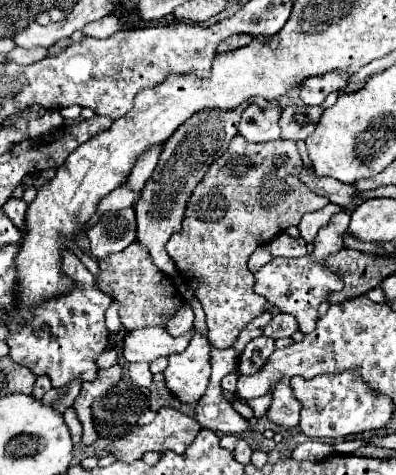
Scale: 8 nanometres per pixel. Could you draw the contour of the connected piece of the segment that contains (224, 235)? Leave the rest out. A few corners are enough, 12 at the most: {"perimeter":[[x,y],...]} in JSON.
{"perimeter":[[236,135],[168,255],[232,347],[266,309],[248,257],[328,205],[294,141]]}

